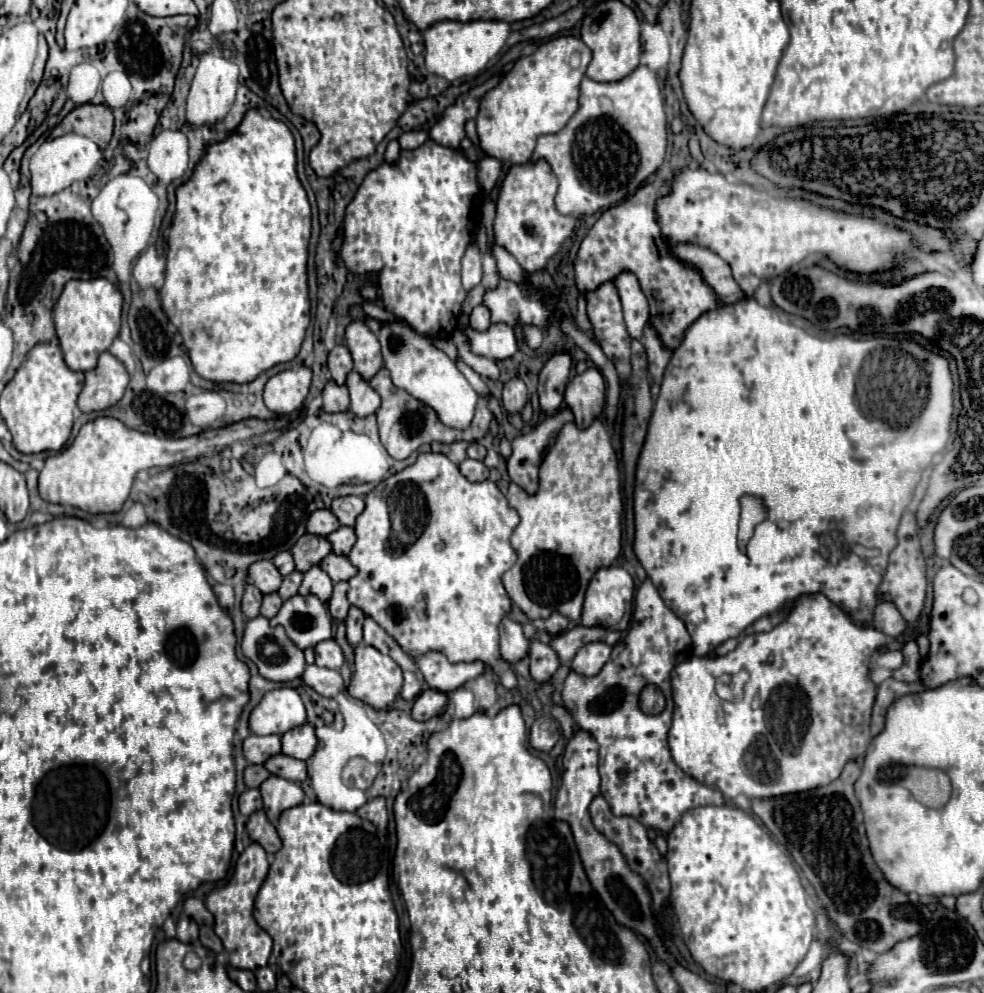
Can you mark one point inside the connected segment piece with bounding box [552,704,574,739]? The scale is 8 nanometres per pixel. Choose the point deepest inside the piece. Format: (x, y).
(560, 714)

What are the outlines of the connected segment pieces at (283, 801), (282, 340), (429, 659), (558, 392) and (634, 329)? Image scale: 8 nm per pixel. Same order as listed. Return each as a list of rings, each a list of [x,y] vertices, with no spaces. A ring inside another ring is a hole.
[[[270,776],[268,780],[264,780],[264,784],[260,786],[260,794],[264,802],[264,812],[272,824],[278,824],[278,816],[284,810],[304,802],[304,792],[300,784],[284,780],[280,776]]]
[[[256,108],[248,110],[240,122],[240,126],[224,140],[212,142],[204,148],[204,156],[194,166],[192,176],[176,188],[176,214],[172,220],[172,230],[168,236],[168,264],[164,272],[164,286],[160,288],[162,308],[176,324],[182,344],[188,350],[190,362],[198,376],[210,382],[252,382],[264,370],[280,364],[290,362],[304,340],[306,328],[310,324],[310,300],[308,300],[308,276],[306,276],[306,260],[308,260],[308,240],[310,240],[310,204],[306,192],[296,176],[296,150],[294,150],[294,136],[288,126],[274,118],[264,118]]]
[[[426,652],[416,656],[416,664],[424,674],[424,680],[430,688],[440,692],[450,692],[460,688],[466,680],[476,678],[478,674],[490,670],[484,662],[472,662],[472,664],[450,664],[444,654],[440,652]]]
[[[558,352],[540,370],[538,396],[540,396],[540,406],[546,414],[554,414],[560,408],[570,368],[572,368],[572,356],[568,352]]]
[[[624,270],[614,278],[614,284],[618,288],[618,296],[620,296],[620,302],[622,302],[628,334],[632,338],[640,340],[644,324],[648,322],[650,314],[648,314],[648,300],[640,290],[638,278],[632,272]]]

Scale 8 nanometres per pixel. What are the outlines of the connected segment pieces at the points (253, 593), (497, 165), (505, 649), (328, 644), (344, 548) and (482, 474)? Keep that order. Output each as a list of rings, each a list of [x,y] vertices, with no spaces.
[[[248,584],[242,598],[242,614],[248,620],[256,618],[260,614],[260,602],[262,602],[262,592],[254,584]]]
[[[484,158],[478,162],[478,180],[484,194],[490,194],[502,176],[502,162],[496,158]]]
[[[504,618],[500,622],[500,654],[510,664],[516,664],[528,654],[528,640],[522,634],[522,626],[512,618]]]
[[[324,640],[324,642],[316,644],[314,654],[316,654],[316,664],[318,664],[318,666],[338,670],[338,668],[344,664],[342,650],[340,650],[340,646],[338,646],[334,640]]]
[[[342,526],[338,528],[336,532],[328,534],[326,536],[328,542],[332,544],[332,552],[334,554],[342,554],[342,556],[348,556],[354,542],[356,542],[356,536],[354,536],[354,528],[348,528],[348,526]]]
[[[466,458],[462,464],[460,464],[460,472],[466,480],[472,480],[472,482],[480,482],[480,480],[486,480],[488,478],[488,468],[478,462],[478,460],[470,460]]]

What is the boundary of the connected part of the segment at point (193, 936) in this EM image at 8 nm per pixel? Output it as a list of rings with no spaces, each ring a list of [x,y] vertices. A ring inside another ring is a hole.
[[[186,914],[180,916],[176,930],[178,930],[178,936],[176,936],[176,938],[178,938],[180,942],[190,944],[190,942],[196,942],[196,940],[198,940],[198,926],[196,926],[194,920],[188,918]]]

